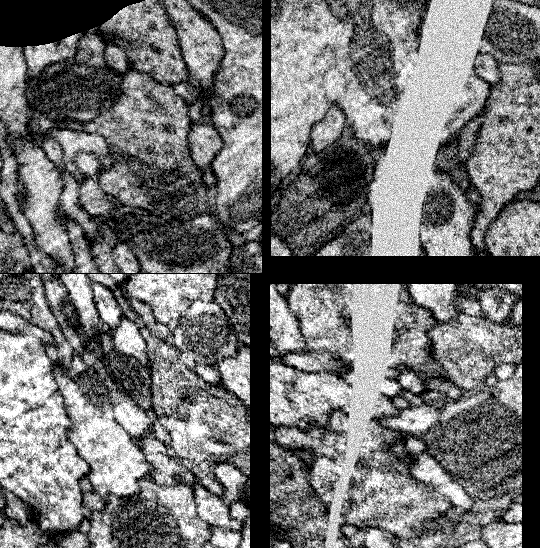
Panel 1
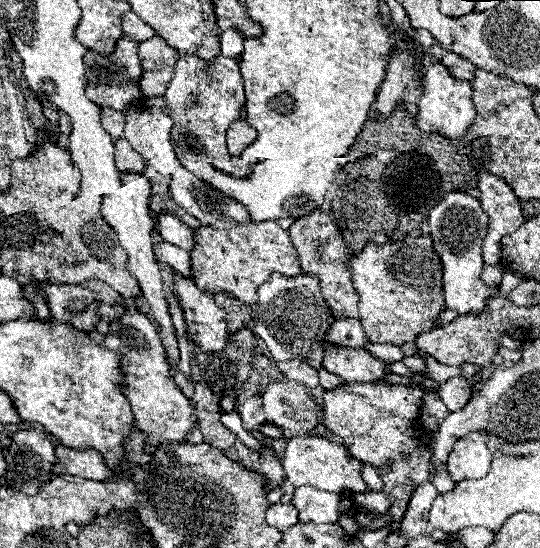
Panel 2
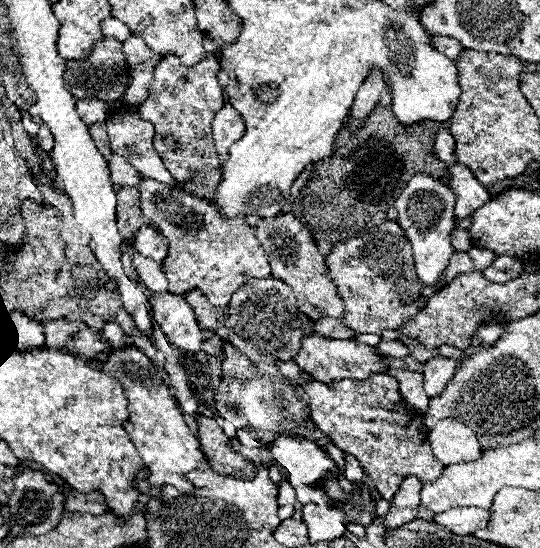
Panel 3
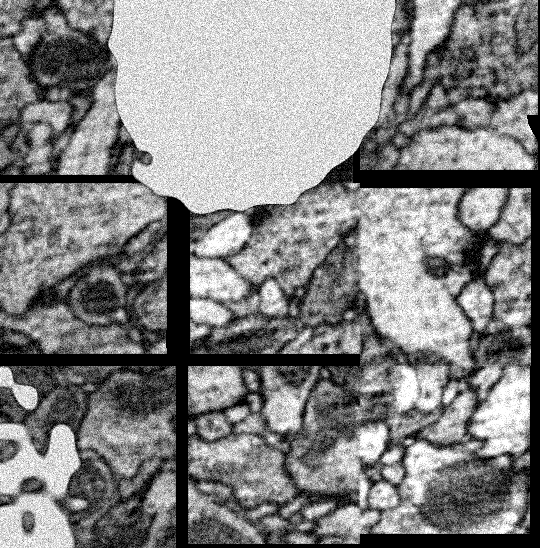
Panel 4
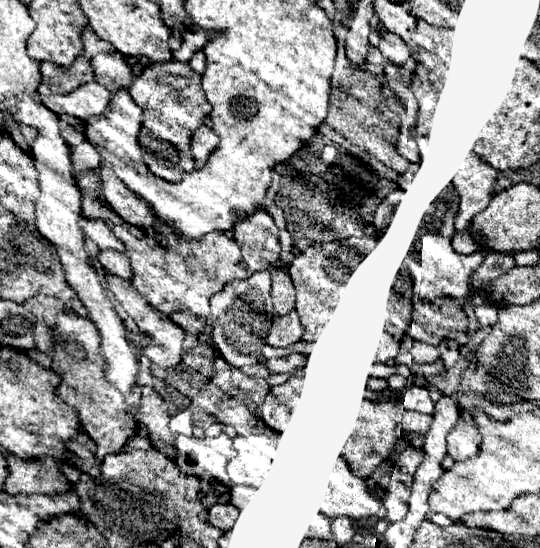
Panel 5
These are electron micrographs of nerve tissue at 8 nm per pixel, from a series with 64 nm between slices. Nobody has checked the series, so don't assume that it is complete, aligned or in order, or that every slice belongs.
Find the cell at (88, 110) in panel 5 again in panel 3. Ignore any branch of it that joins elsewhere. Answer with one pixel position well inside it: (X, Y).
(90, 110)

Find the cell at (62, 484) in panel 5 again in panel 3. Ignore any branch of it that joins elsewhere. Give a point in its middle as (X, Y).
(84, 502)

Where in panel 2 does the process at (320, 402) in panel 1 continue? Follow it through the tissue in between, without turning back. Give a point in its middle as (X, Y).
(354, 365)

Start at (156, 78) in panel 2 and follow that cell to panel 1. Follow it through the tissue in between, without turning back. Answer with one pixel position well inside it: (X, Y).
(115, 56)

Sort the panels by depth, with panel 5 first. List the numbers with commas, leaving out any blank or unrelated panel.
5, 2, 3, 4, 1

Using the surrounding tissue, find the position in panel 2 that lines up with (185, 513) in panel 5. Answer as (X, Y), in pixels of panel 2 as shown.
(241, 510)

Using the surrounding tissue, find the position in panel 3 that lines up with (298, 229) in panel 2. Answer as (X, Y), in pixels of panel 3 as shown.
(264, 227)

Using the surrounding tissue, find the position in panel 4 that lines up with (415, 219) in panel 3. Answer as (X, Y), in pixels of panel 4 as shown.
(305, 380)

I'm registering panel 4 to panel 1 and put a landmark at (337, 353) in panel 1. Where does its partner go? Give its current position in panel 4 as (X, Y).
(330, 485)

